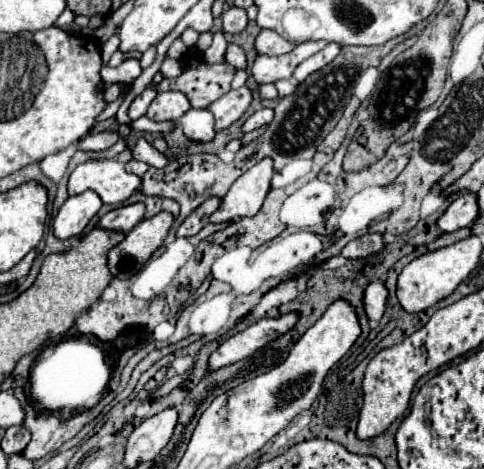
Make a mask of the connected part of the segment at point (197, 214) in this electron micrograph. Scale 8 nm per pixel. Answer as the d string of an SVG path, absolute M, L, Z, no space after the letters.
M209 197L205 199L177 229L177 237L189 237L189 235L195 235L199 233L207 223L209 223L209 215L213 211L217 211L221 205L221 199L219 197Z

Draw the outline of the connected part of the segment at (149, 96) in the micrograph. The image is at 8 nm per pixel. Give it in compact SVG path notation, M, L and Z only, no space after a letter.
M149 85L133 103L131 103L131 107L129 107L129 117L131 119L139 119L139 117L143 117L145 113L147 113L147 109L149 109L149 105L151 105L151 101L157 97L157 91L153 89L153 85Z

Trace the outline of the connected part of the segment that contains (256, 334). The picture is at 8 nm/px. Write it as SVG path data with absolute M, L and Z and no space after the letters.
M291 311L291 313L279 315L275 319L267 317L267 319L261 319L253 325L249 325L247 329L235 333L227 341L223 341L213 351L213 355L209 357L209 371L245 359L247 355L261 349L261 345L267 345L267 343L279 339L281 335L285 335L287 331L291 331L297 325L297 321L299 321L299 313Z

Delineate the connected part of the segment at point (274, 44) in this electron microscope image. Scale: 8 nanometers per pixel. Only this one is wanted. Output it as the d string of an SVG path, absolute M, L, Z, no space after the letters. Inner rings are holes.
M263 29L255 39L255 49L261 55L285 55L285 53L293 51L295 45L285 41L279 33L275 33L271 29Z

